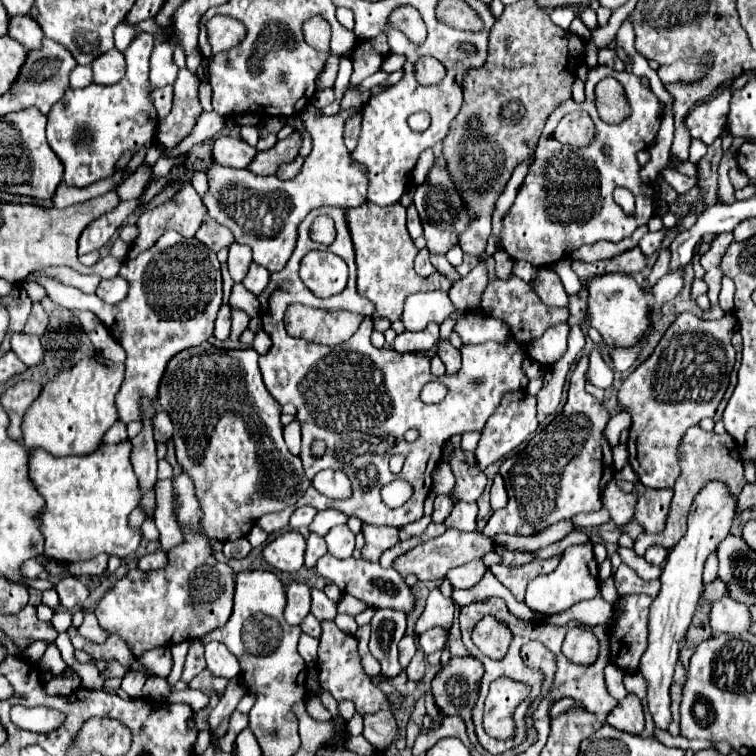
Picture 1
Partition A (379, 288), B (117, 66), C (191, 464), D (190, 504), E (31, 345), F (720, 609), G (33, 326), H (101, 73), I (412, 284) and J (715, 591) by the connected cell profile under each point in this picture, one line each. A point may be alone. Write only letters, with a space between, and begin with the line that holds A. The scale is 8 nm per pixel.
A I
B H
C
D
E
F
G
J

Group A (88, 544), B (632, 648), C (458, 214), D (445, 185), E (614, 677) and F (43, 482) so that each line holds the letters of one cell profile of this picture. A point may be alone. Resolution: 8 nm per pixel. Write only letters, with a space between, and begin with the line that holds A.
A F
B
C D
E

